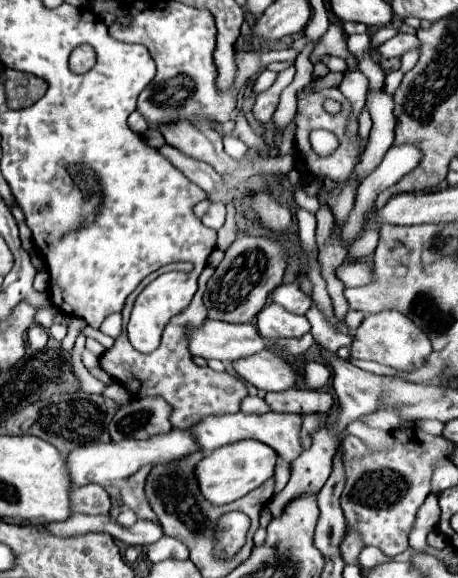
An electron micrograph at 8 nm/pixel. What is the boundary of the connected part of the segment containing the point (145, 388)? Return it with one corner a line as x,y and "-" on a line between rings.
206,266
198,278
198,292
194,294
188,308
184,308
180,314
172,316
168,326
164,328
160,346
148,354
142,354
132,348
126,336
126,322
130,318
130,308
138,296
138,292
130,294
126,300
126,306
122,310
122,334
116,338
114,346
106,350
100,356
100,366
106,370
116,382
120,382
132,398
142,396
162,396
172,406
172,426
174,428
188,428
196,424
200,418
208,414
232,414
240,412
240,402
246,398
246,386
240,378
228,374
228,372
214,372
208,366
196,366
190,352
188,352
188,340
184,336
184,330
188,326
200,326
206,318
206,306
202,304
202,294
206,290
208,278
214,274
214,268

